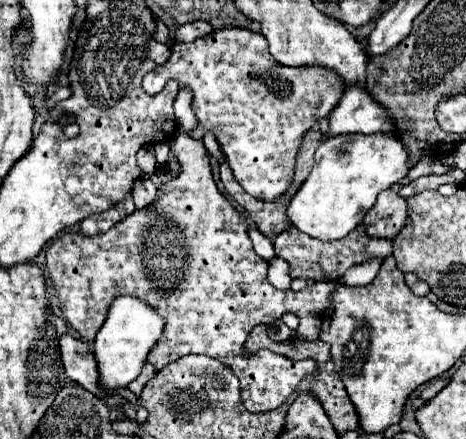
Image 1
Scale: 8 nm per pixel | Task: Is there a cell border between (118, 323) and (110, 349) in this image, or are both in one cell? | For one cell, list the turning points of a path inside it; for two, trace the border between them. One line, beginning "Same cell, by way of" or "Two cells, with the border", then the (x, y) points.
Same cell, by way of (115, 337)

